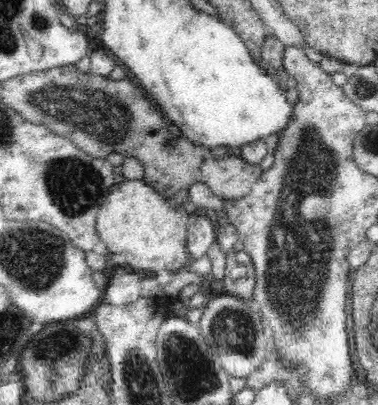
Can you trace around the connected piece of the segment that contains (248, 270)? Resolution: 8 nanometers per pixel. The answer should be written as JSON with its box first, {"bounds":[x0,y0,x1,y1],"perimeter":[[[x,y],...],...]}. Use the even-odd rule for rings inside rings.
{"bounds":[221,249,256,301],"perimeter":[[[243,249],[227,253],[226,260],[225,275],[221,281],[226,292],[251,301],[256,284],[252,257]]]}

